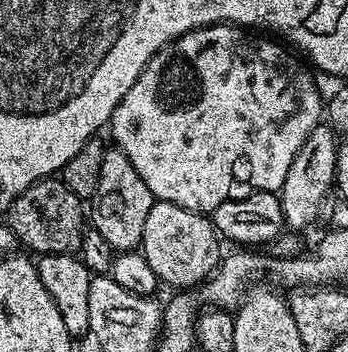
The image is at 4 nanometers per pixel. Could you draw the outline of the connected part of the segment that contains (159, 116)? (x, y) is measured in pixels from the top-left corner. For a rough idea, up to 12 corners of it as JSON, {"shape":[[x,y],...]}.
{"shape":[[224,23],[153,54],[109,122],[156,201],[278,194],[325,101]]}

